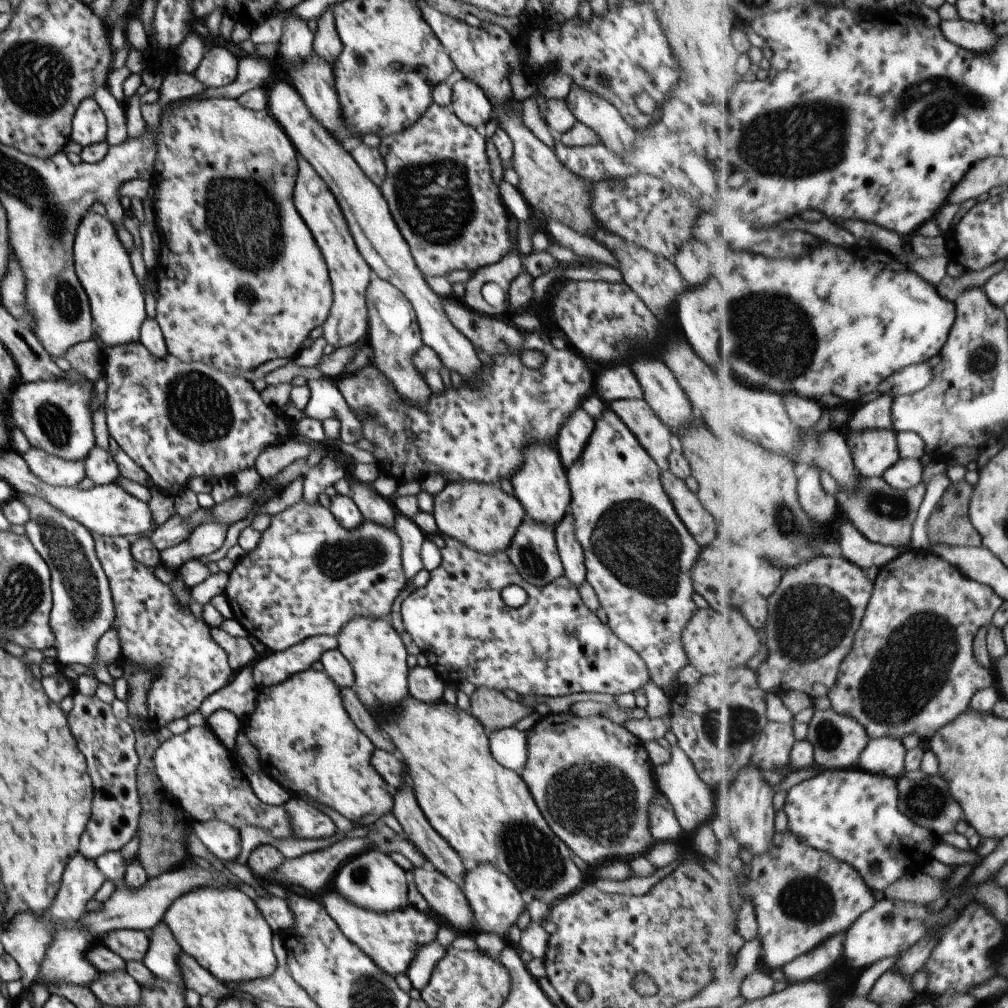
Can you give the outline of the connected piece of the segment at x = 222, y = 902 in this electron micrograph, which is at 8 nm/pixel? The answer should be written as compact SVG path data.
M204 885L182 893L166 909L163 921L181 950L224 984L263 979L279 964L272 951L273 930L254 900L237 887Z

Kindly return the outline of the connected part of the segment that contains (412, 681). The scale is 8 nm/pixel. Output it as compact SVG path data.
M424 661L409 668L407 681L409 694L416 700L428 704L442 700L446 682Z

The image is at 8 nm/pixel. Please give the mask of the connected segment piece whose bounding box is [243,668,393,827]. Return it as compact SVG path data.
M306 669L289 677L280 684L258 687L256 691L256 708L250 716L245 717L243 733L248 742L256 745L262 754L259 758L265 773L272 777L288 792L307 796L336 810L353 824L369 827L382 820L384 814L393 812L393 793L390 786L372 766L370 757L376 749L372 741L352 722L351 716L341 697L337 684L326 671Z

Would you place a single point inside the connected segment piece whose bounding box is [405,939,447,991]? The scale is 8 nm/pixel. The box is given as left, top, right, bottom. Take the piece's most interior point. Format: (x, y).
(419, 971)

